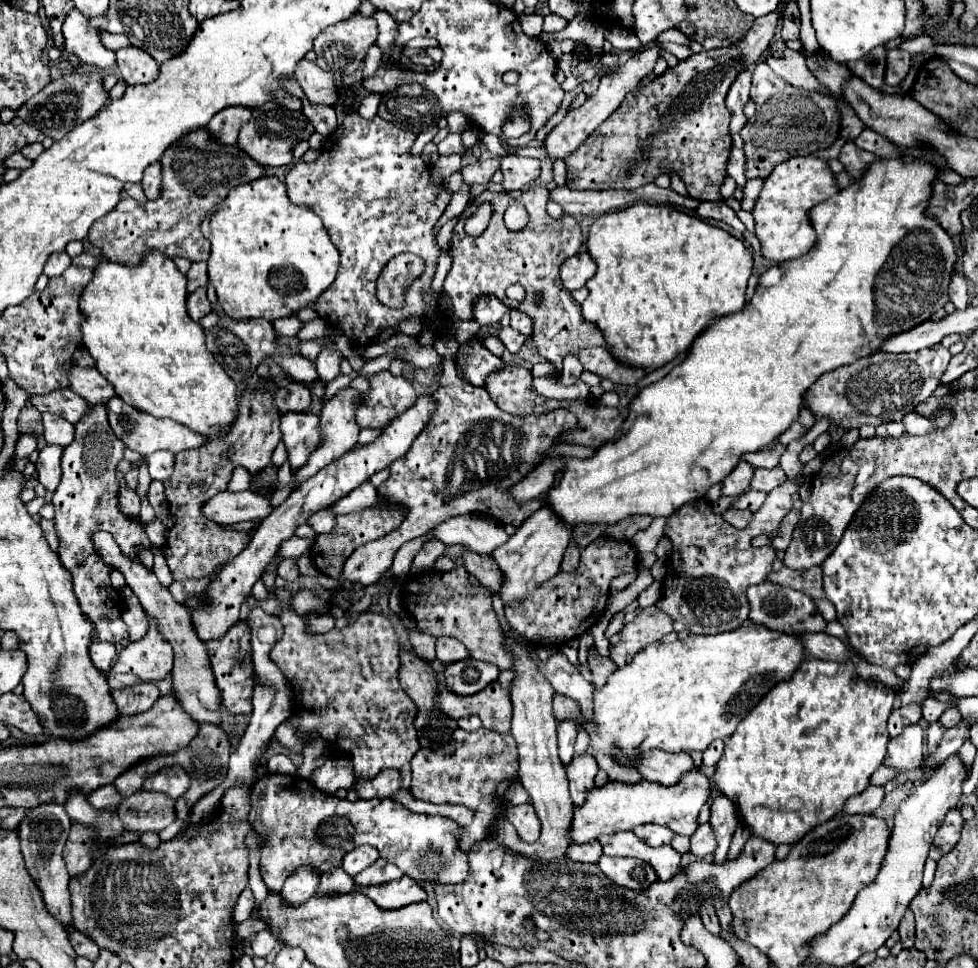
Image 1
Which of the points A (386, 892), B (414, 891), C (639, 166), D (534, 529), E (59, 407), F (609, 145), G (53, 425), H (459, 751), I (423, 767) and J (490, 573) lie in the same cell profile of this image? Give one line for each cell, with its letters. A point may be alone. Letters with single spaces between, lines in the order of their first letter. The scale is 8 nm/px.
A B
C F
D
E
G
H I
J

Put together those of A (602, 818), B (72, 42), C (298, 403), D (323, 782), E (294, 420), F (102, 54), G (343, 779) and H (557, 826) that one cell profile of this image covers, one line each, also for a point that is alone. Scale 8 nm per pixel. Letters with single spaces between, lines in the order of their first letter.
A
B F
C
D G
E
H

